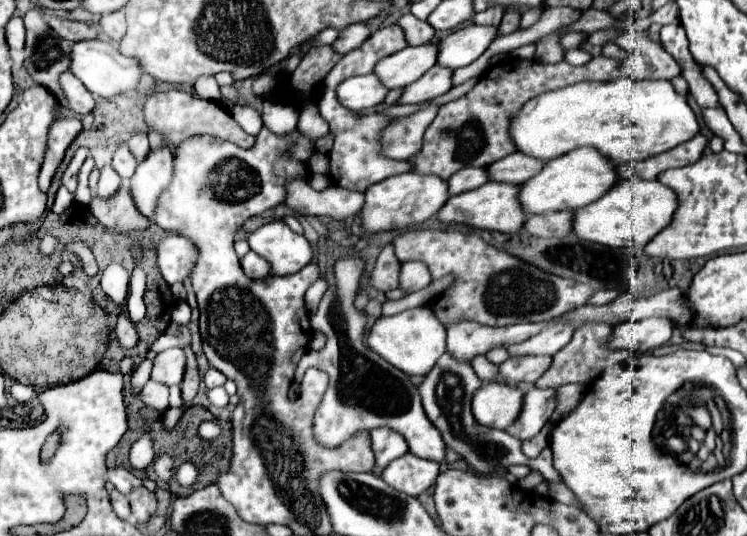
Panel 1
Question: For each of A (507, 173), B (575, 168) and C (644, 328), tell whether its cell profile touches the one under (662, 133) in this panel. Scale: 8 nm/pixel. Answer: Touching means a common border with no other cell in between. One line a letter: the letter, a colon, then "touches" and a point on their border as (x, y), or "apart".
A: touches (529, 155)
B: touches (581, 147)
C: apart

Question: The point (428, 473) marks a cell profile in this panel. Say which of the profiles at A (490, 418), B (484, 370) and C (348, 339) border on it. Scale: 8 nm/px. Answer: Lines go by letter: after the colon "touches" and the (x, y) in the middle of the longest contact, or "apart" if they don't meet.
A: apart
B: apart
C: touches (422, 457)

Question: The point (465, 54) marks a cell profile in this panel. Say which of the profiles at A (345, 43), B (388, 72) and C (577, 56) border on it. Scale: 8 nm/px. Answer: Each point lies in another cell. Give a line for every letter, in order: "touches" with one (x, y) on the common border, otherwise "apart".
A: apart
B: touches (437, 52)
C: apart

